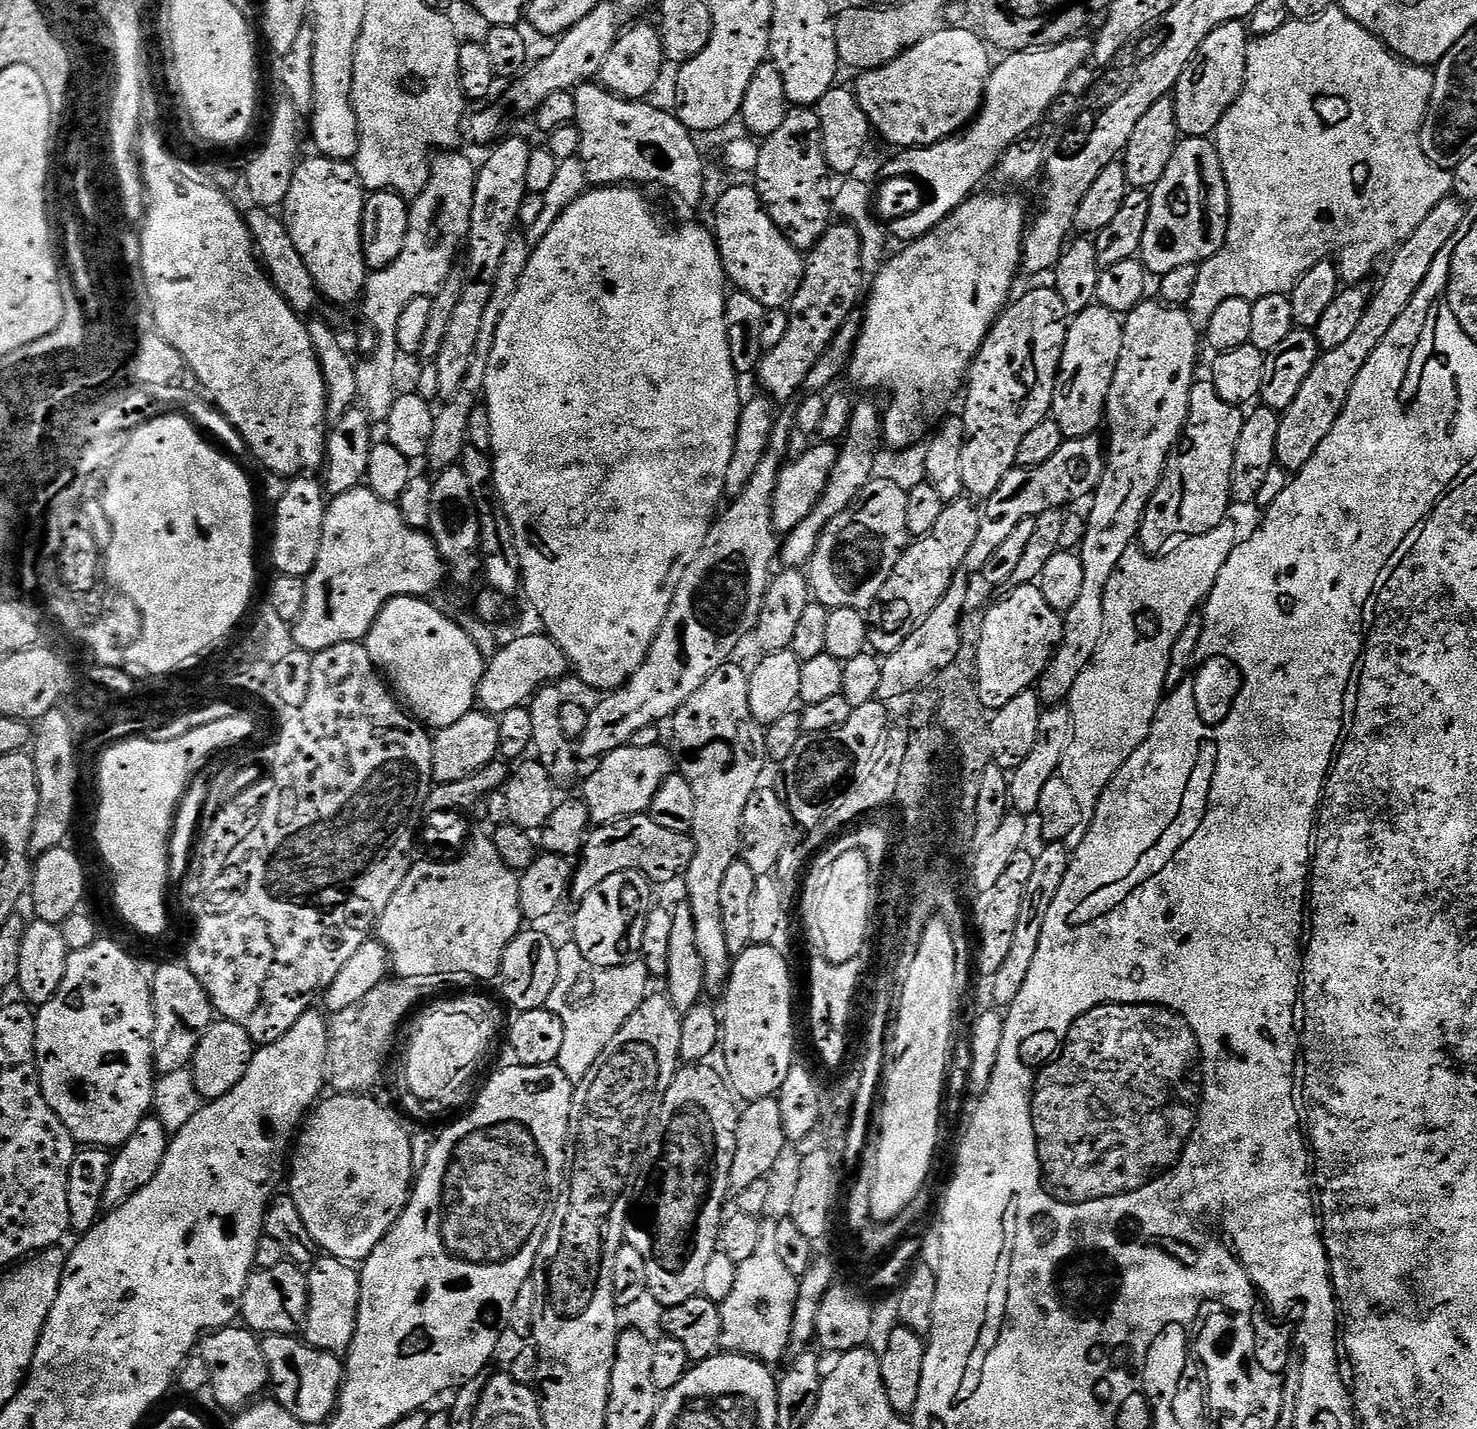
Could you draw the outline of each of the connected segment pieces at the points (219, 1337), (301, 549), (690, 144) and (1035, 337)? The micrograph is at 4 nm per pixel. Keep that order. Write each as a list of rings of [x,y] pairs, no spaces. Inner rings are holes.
[[[229,1326],[209,1331],[198,1345],[198,1354],[210,1370],[208,1388],[220,1408],[240,1410],[269,1387],[268,1363],[262,1354],[261,1337],[243,1326]]]
[[[296,478],[276,504],[276,529],[272,532],[272,564],[280,576],[307,578],[318,562],[322,542],[322,522],[326,507],[326,492],[321,481]]]
[[[589,82],[587,84],[579,84],[577,88],[574,89],[574,95],[576,97],[576,122],[575,126],[577,130],[580,131],[580,154],[579,154],[579,160],[582,164],[582,166],[585,167],[585,174],[587,176],[587,183],[592,186],[642,186],[640,184],[657,184],[658,187],[660,188],[665,188],[666,191],[669,192],[670,195],[672,196],[677,196],[678,199],[681,200],[682,203],[684,204],[695,204],[699,205],[701,203],[701,200],[703,198],[703,182],[704,182],[704,176],[706,173],[706,165],[704,166],[704,160],[702,157],[700,157],[700,152],[698,149],[696,149],[696,144],[694,141],[694,136],[693,133],[689,132],[688,128],[683,124],[682,121],[679,120],[676,115],[674,115],[671,111],[668,112],[663,112],[662,109],[660,108],[655,108],[654,105],[648,104],[652,102],[645,102],[644,100],[626,100],[622,96],[615,96],[612,91],[610,91],[609,88],[605,88],[603,84],[599,82]]]
[[[1048,286],[1048,288],[1030,289],[1021,300],[1013,299],[1008,307],[1000,313],[1000,317],[996,319],[995,324],[988,332],[988,337],[984,339],[980,352],[975,360],[972,361],[972,366],[968,370],[966,377],[968,397],[965,398],[964,409],[962,409],[964,425],[966,426],[966,440],[962,446],[962,482],[964,483],[965,493],[969,497],[977,498],[976,496],[980,496],[980,498],[987,498],[994,494],[994,490],[998,489],[1006,474],[1010,473],[1012,468],[1017,467],[1018,446],[1022,446],[1022,438],[1026,438],[1026,434],[1030,434],[1030,430],[1034,430],[1034,426],[1038,426],[1038,422],[1049,419],[1052,410],[1052,395],[1056,385],[1056,376],[1060,372],[1060,359],[1062,358],[1062,350],[1066,346],[1069,323],[1070,314],[1066,310],[1066,302],[1062,302],[1062,298],[1056,293],[1055,287]]]

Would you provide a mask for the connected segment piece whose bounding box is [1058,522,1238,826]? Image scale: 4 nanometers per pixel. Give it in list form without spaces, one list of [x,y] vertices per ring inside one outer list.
[[[1225,522],[1214,526],[1214,530],[1206,534],[1181,539],[1173,552],[1149,554],[1143,547],[1130,547],[1126,554],[1122,554],[1122,562],[1118,562],[1114,574],[1110,574],[1104,595],[1104,640],[1086,670],[1078,674],[1078,682],[1074,682],[1074,690],[1066,701],[1067,708],[1072,711],[1074,739],[1066,750],[1058,774],[1070,782],[1070,790],[1074,790],[1078,798],[1081,825],[1092,823],[1100,795],[1126,762],[1126,758],[1130,758],[1130,754],[1134,754],[1134,750],[1138,750],[1138,746],[1142,746],[1150,734],[1150,726],[1166,692],[1166,674],[1174,642],[1178,642],[1178,634],[1182,634],[1186,622],[1191,616],[1197,615],[1198,609],[1208,599],[1218,574],[1222,574],[1222,566],[1226,566],[1226,558],[1230,558],[1237,543],[1235,526],[1232,522]]]

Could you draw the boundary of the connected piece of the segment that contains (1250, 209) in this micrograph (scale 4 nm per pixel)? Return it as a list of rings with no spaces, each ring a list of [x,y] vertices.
[[[1338,6],[1324,11],[1310,20],[1291,19],[1282,27],[1266,36],[1255,37],[1248,45],[1247,78],[1242,94],[1235,100],[1234,106],[1223,115],[1216,127],[1214,143],[1219,152],[1223,174],[1228,186],[1229,218],[1226,242],[1214,258],[1199,265],[1198,282],[1194,284],[1194,294],[1190,294],[1186,305],[1197,325],[1207,325],[1208,319],[1218,310],[1226,298],[1246,298],[1254,301],[1266,294],[1288,294],[1292,288],[1320,260],[1333,256],[1338,261],[1340,275],[1348,282],[1364,282],[1369,278],[1376,259],[1384,251],[1395,250],[1422,222],[1426,214],[1438,206],[1438,202],[1449,199],[1454,188],[1454,176],[1449,169],[1436,168],[1426,158],[1422,150],[1420,132],[1428,115],[1429,102],[1432,100],[1434,74],[1431,69],[1419,64],[1412,64],[1391,52],[1384,43],[1361,24],[1354,22]]]

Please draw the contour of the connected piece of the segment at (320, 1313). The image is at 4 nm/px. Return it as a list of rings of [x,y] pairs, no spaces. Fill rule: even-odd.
[[[320,1258],[307,1269],[308,1313],[302,1329],[303,1343],[323,1352],[347,1353],[354,1342],[360,1309],[360,1274],[351,1263]]]

